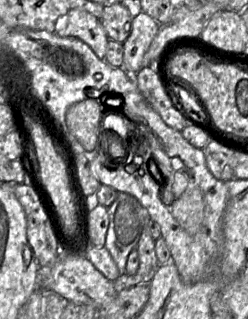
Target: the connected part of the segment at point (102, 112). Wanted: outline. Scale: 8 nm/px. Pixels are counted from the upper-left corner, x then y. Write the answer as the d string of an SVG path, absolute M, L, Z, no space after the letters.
M85 99L71 105L66 123L71 133L87 151L93 151L99 139L100 123L112 112L103 99Z

